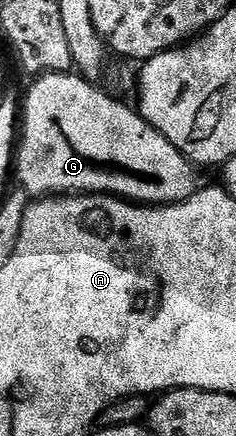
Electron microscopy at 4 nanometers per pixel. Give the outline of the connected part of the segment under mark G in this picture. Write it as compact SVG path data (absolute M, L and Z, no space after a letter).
M48 72L32 82L35 83L31 86L31 94L43 98L43 110L38 110L34 104L27 105L21 119L21 141L17 146L18 185L28 195L110 194L148 206L170 206L195 195L196 167L168 138L161 136L157 128L146 122L138 109L131 107L130 110L123 103L126 101L112 96L106 89L98 90L94 81L75 72Z

